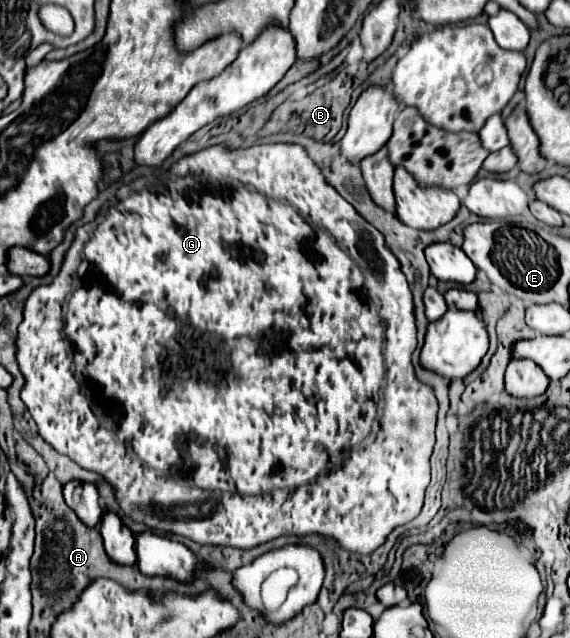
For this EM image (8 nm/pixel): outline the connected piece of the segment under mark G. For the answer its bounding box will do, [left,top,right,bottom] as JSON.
[16,143,438,553]

